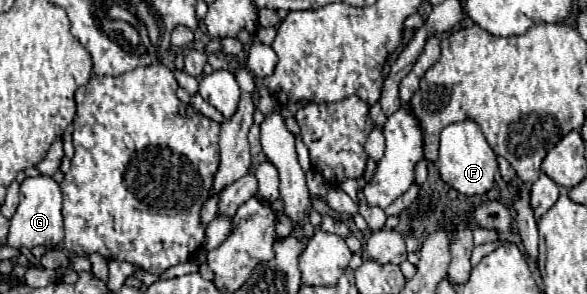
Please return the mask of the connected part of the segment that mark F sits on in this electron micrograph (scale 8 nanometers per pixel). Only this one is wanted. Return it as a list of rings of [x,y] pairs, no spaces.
[[[463,120],[463,122],[449,124],[441,132],[437,166],[443,182],[447,182],[451,188],[455,188],[465,196],[475,196],[475,194],[485,194],[493,188],[495,174],[497,174],[497,156],[487,144],[481,128],[473,120]]]

